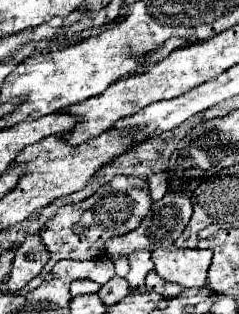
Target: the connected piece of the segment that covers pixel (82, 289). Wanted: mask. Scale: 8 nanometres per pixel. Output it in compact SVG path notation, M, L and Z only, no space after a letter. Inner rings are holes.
M77 279L70 285L70 294L72 298L76 295L84 295L84 293L96 293L101 285L90 279Z

